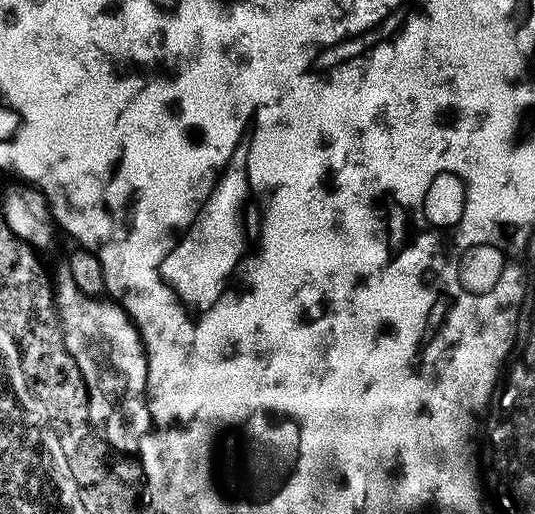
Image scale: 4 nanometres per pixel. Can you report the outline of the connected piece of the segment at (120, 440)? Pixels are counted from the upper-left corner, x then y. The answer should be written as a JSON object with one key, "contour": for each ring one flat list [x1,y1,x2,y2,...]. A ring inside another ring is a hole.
{"contour":[[67,273,61,274,60,280,55,280,54,283,54,298,56,301,56,315,60,318,60,330,64,332,64,344,69,353,74,357,74,361,78,365,78,369,84,378,84,384,88,386,88,415,92,418,93,424,102,432,105,439,108,440,108,445,118,453,136,453,140,446,144,443,144,438,149,434,153,434,154,428,152,426,152,414,148,408,148,357,144,353,144,342,140,340,140,334,136,332,136,327,132,324,124,308,115,301,107,301,108,303,100,303,97,296,87,295,78,287,74,285,74,281]]}

